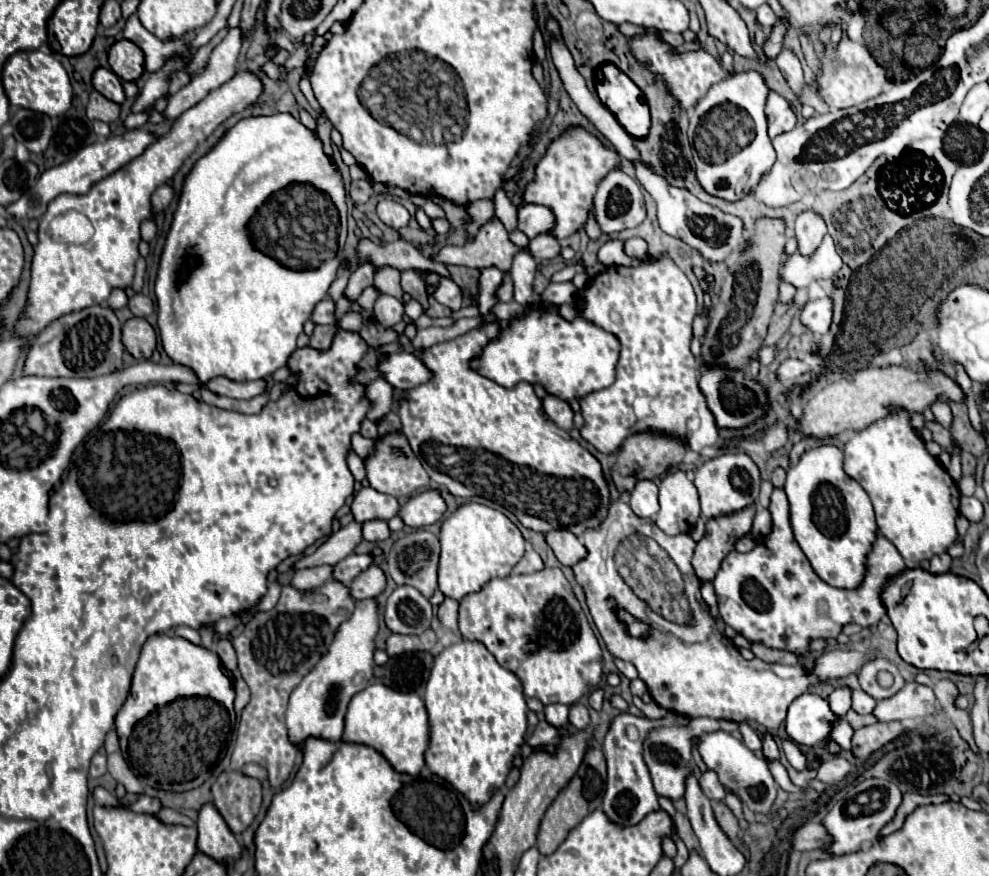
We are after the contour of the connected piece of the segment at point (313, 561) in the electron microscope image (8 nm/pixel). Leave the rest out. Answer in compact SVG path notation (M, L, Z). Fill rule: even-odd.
M350 522L348 526L334 532L324 544L320 544L310 556L302 556L292 568L314 568L322 564L334 566L336 562L344 560L348 554L354 552L354 548L362 542L362 526L358 522Z

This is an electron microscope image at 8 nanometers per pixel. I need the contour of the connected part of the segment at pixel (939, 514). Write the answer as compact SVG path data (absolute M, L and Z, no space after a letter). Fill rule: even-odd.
M892 410L888 418L856 432L844 446L844 472L868 492L878 530L898 548L908 568L918 568L934 554L944 554L958 540L954 522L960 492L944 466L926 452L924 442L908 422L906 410Z

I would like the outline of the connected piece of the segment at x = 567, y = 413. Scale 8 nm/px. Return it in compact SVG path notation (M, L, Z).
M548 394L542 400L542 406L544 406L544 412L548 414L548 418L554 424L558 424L566 432L572 432L574 430L574 422L572 422L574 420L574 412L572 412L572 408L570 408L568 402L564 402L564 400Z

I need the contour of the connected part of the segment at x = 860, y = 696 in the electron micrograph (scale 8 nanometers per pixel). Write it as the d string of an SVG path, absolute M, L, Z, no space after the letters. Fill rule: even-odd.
M852 690L852 708L856 712L872 712L872 706L876 706L872 696L868 696L864 690Z

